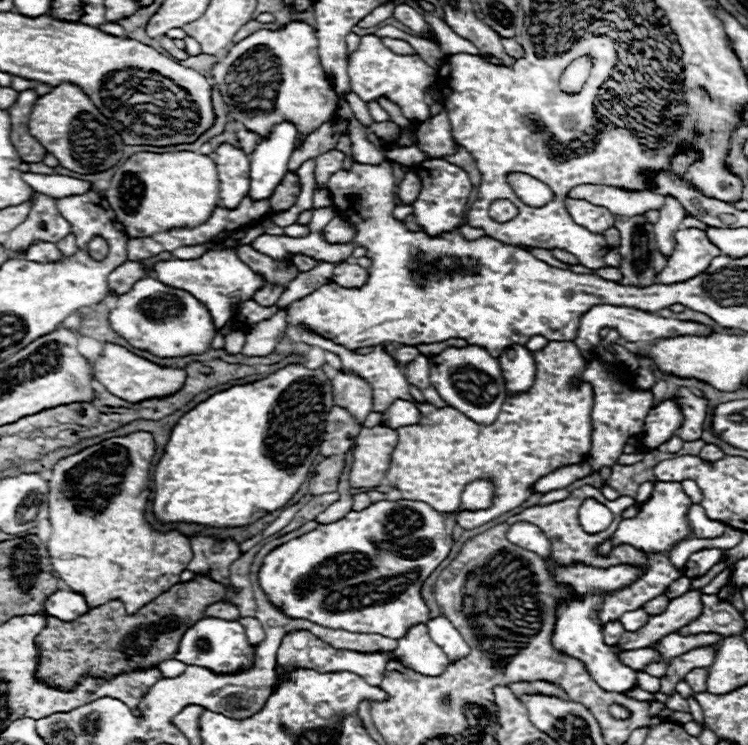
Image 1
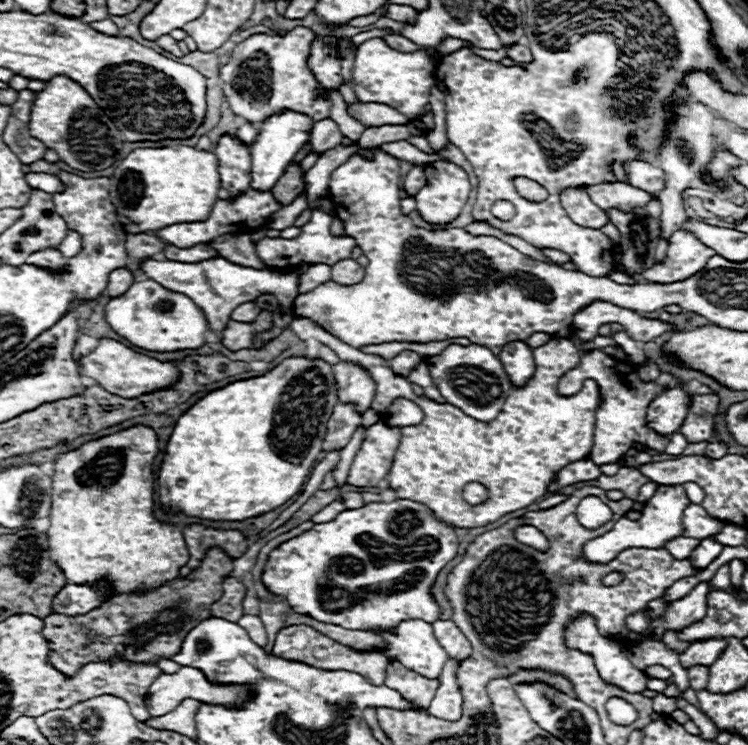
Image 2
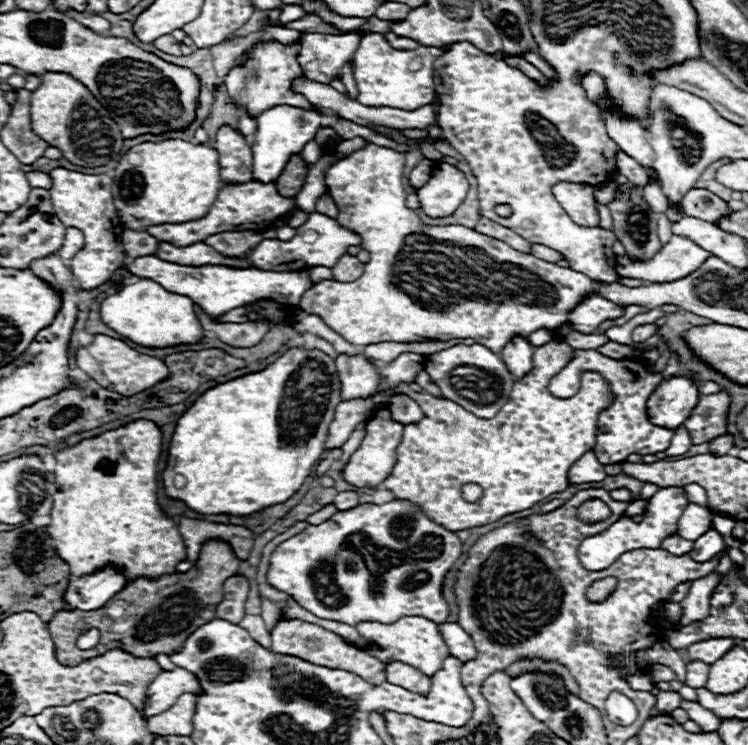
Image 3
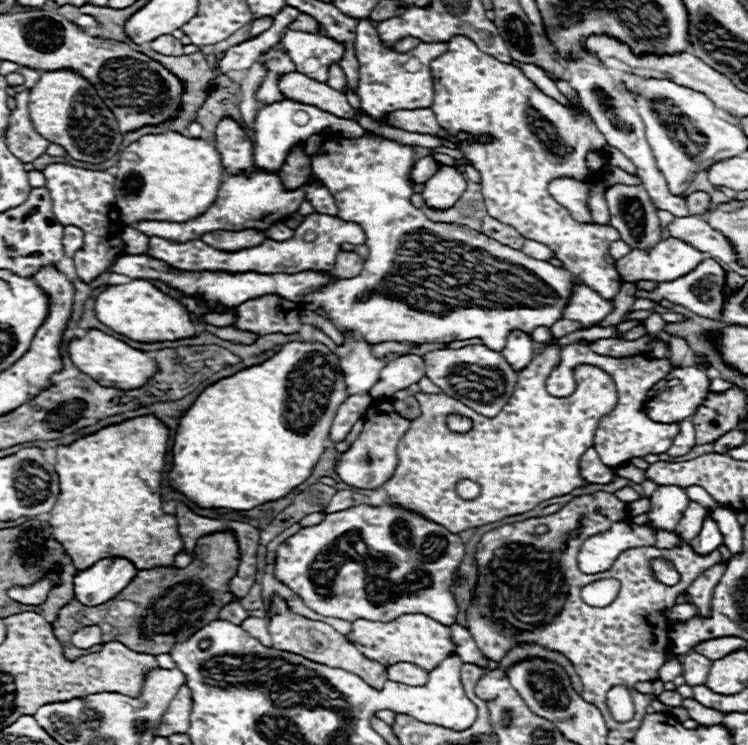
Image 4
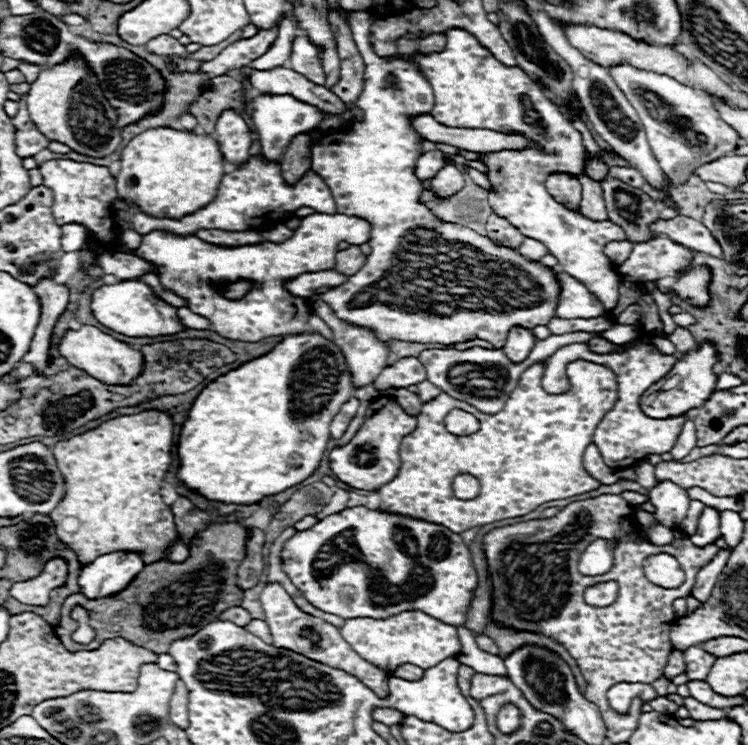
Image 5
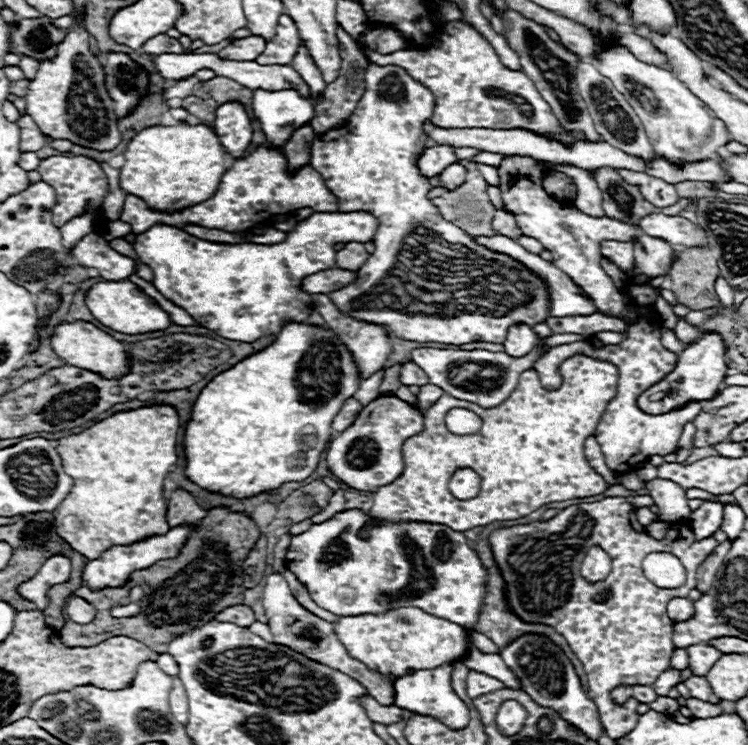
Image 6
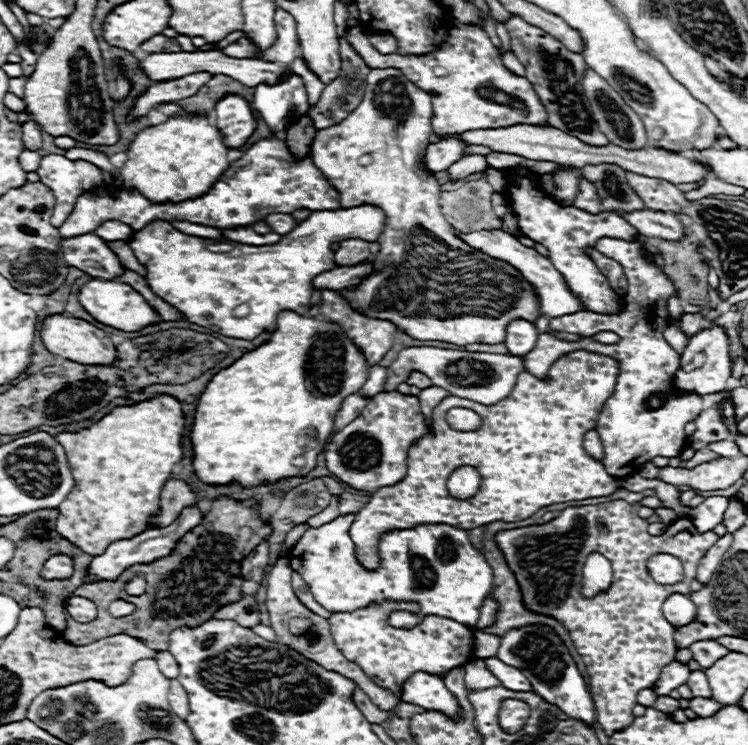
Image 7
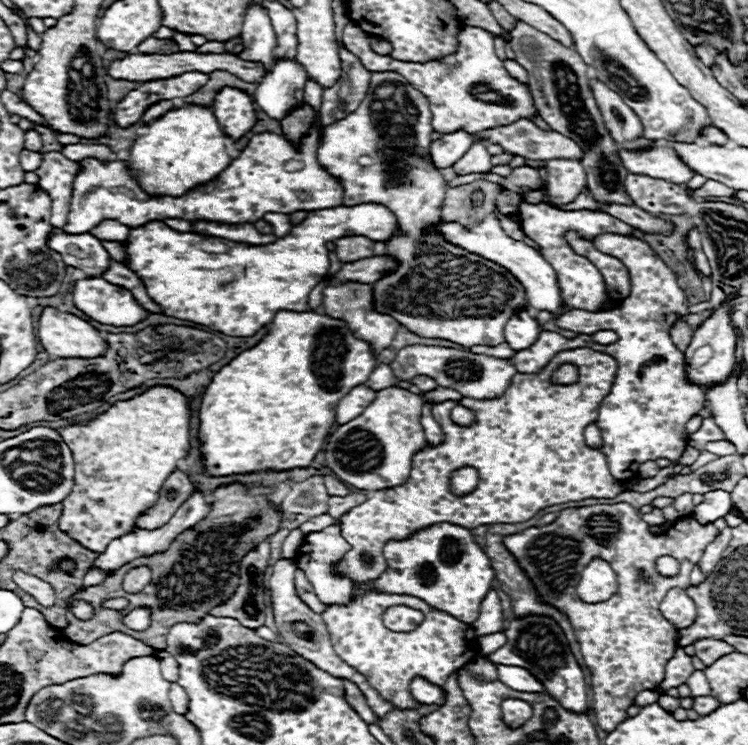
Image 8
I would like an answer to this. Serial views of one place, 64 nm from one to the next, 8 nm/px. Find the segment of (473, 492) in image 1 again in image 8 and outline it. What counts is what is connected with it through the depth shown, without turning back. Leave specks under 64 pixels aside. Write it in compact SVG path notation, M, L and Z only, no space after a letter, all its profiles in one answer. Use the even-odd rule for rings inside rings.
M464 467L454 472L451 478L451 491L458 495L463 496L469 494L476 488L478 484L478 472L472 467Z

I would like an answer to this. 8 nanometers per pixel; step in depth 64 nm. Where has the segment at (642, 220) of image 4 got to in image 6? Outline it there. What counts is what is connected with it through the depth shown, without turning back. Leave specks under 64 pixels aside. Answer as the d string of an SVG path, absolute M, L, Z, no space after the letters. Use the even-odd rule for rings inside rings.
M598 168L594 174L598 188L602 190L602 206L606 216L622 220L638 228L638 220L658 212L660 208L652 206L636 186L626 184L614 168Z

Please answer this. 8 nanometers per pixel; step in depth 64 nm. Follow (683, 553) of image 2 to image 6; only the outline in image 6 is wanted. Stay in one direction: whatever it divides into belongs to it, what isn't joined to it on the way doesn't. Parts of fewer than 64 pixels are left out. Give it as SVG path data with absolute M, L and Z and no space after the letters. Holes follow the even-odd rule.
M652 522L646 526L648 536L652 536L656 540L662 540L668 534L668 530L670 530L670 524L666 524L666 522Z

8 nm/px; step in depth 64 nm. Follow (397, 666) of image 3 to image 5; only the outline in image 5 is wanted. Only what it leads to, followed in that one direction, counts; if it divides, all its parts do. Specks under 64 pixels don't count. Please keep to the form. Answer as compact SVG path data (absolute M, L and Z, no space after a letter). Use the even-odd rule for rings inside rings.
M412 664L398 666L398 668L392 672L392 676L402 678L402 680L420 680L420 678L422 678L422 674L424 674L424 670L422 670L422 668L418 668L418 666L412 666Z

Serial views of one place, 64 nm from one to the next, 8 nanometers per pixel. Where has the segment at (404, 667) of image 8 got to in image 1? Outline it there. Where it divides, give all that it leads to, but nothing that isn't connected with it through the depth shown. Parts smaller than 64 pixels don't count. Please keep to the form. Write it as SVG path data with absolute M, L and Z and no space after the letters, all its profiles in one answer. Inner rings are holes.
M424 624L412 626L408 634L398 640L398 648L392 654L404 666L426 676L438 676L450 664L444 650L430 640Z

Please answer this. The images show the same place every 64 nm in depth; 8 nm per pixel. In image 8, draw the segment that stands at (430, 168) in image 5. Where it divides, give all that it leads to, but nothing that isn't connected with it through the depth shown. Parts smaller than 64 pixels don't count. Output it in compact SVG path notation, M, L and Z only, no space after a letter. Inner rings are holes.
M466 132L444 134L440 140L432 142L430 158L438 170L448 168L468 152L470 144L472 144L472 140L470 140L470 134L466 134Z

